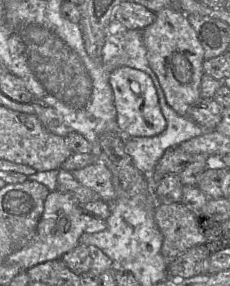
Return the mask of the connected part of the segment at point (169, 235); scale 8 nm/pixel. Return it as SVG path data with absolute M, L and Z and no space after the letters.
M181 202L157 203L154 220L163 238L161 254L167 260L205 243L203 230L196 222L197 217L196 212Z

